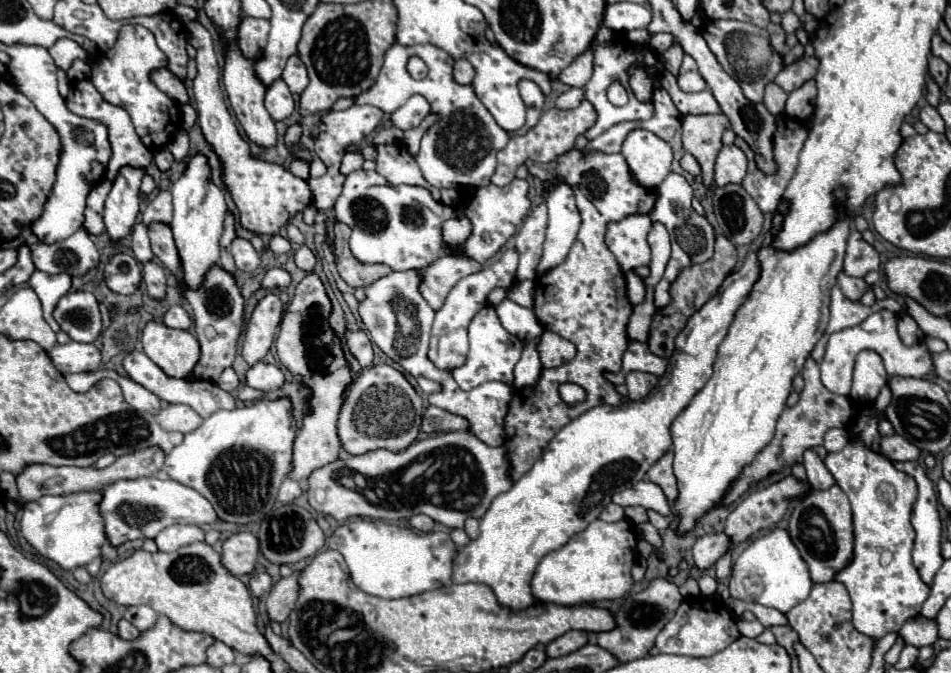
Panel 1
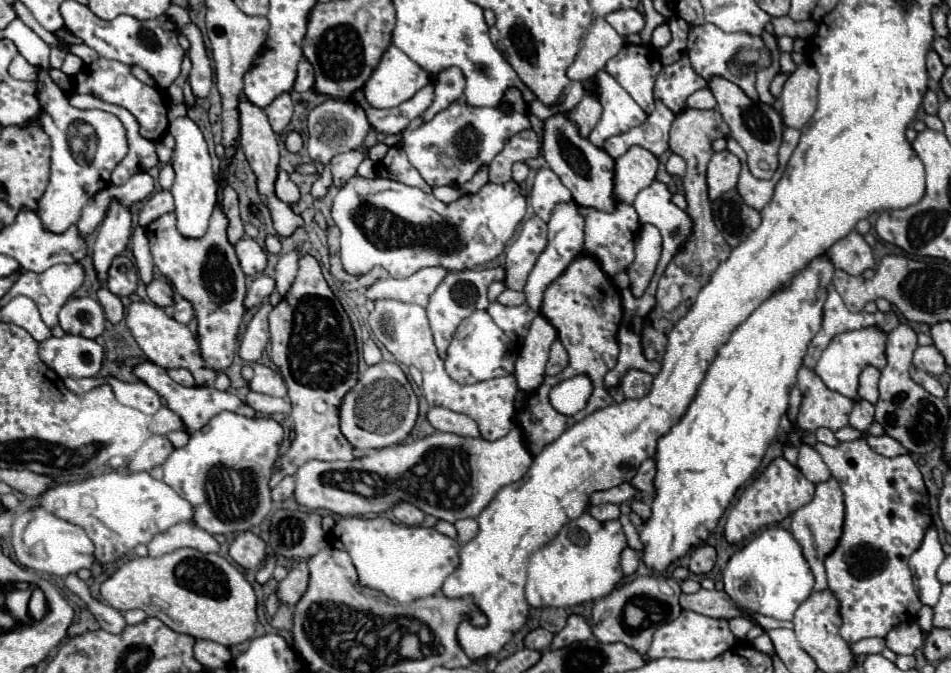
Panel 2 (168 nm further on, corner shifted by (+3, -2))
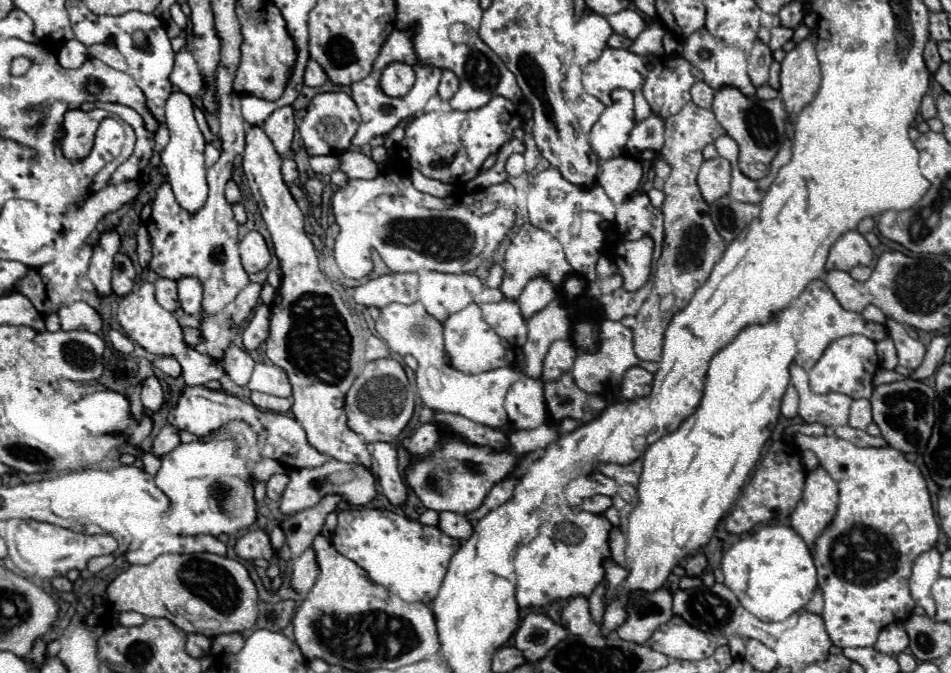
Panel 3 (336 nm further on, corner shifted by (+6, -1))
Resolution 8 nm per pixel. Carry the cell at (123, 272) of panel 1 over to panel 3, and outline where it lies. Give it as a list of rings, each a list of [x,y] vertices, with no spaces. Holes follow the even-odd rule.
[[[118,253],[114,259],[114,271],[112,271],[112,291],[124,297],[126,293],[132,291],[134,279],[136,279],[136,271],[130,257]]]

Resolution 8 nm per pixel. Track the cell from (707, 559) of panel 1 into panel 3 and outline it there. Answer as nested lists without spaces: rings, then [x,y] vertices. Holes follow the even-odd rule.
[[[696,553],[696,555],[692,555],[692,557],[688,559],[688,563],[685,565],[686,575],[690,575],[690,577],[698,577],[700,573],[704,573],[706,565],[708,565],[706,555],[704,555],[704,553]]]

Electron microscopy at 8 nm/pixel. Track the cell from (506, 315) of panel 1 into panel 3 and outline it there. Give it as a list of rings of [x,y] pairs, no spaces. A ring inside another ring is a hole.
[[[500,301],[500,303],[484,303],[480,305],[484,321],[512,347],[522,347],[526,339],[526,319],[520,313],[516,301]]]

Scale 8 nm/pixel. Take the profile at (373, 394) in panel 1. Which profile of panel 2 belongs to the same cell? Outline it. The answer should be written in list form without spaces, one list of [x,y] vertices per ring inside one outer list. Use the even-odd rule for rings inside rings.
[[[379,362],[369,366],[357,386],[349,390],[339,408],[341,432],[355,448],[385,448],[403,442],[417,420],[417,396],[403,374],[393,362]]]

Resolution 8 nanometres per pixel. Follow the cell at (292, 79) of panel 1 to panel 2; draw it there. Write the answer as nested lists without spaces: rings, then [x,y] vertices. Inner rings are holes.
[[[303,58],[299,62],[299,76],[295,80],[295,92],[307,92],[311,90],[315,84],[315,76],[313,76],[313,66]]]

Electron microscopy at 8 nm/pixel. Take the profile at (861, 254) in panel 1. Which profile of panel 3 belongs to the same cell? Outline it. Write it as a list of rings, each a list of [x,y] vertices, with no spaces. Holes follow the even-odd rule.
[[[848,231],[832,245],[826,259],[826,269],[850,271],[852,267],[858,267],[858,265],[870,265],[872,255],[874,251],[866,243],[866,239],[858,231]]]

